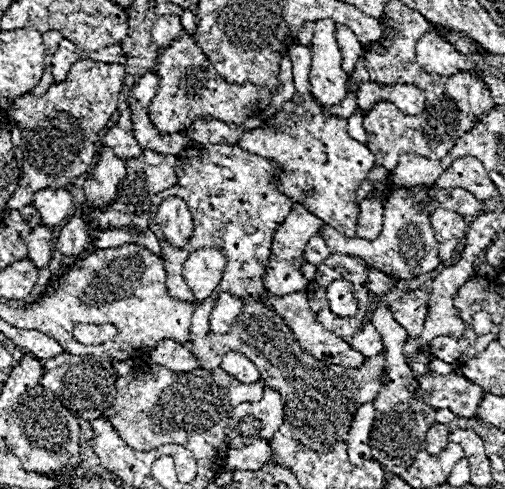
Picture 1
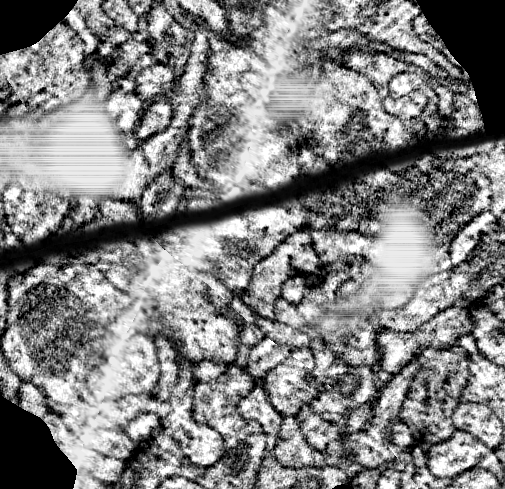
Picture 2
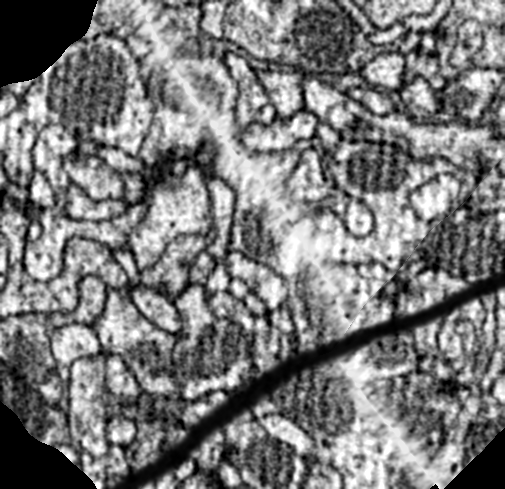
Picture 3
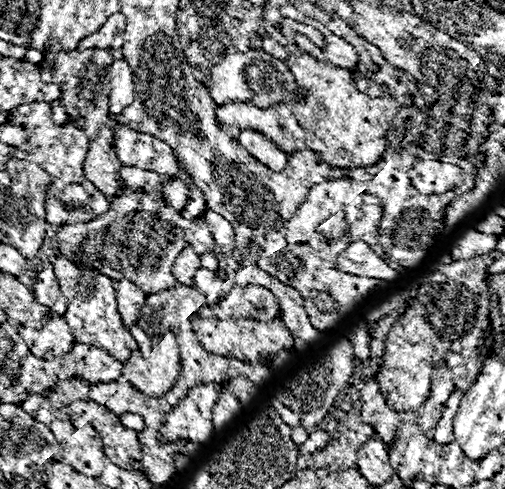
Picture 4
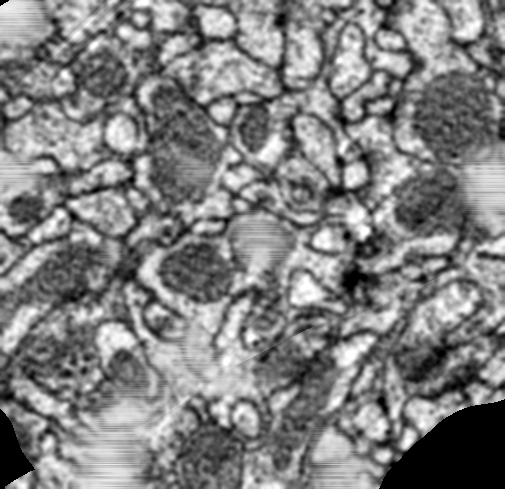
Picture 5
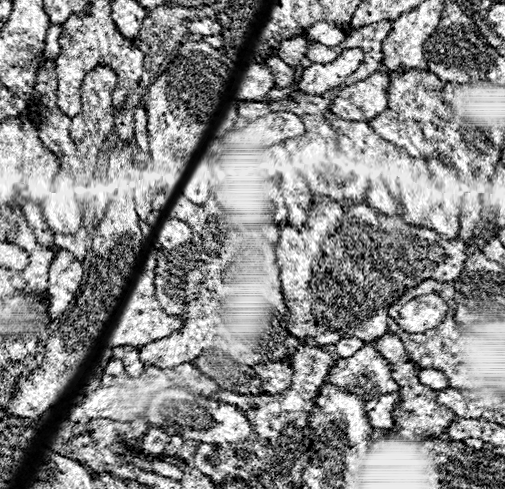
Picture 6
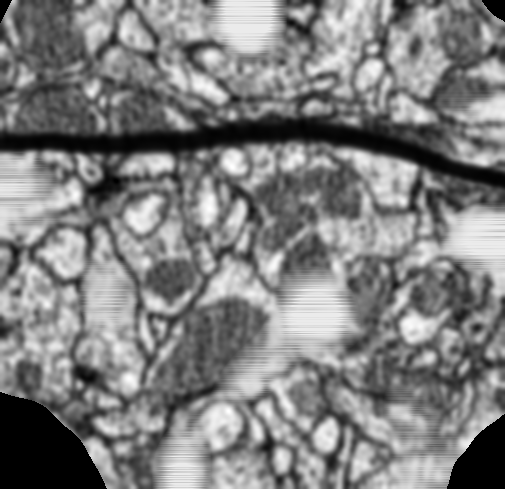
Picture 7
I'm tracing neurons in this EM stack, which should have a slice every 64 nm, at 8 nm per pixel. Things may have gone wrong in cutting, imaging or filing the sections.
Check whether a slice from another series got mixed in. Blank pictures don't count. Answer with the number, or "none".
none

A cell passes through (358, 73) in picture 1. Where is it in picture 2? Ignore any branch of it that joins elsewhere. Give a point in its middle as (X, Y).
(136, 431)

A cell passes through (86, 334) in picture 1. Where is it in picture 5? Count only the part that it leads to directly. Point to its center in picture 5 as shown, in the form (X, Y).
(245, 419)

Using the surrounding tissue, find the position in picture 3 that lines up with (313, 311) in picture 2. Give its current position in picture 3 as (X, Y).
(225, 316)

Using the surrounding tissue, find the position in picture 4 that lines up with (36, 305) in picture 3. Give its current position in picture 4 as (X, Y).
(49, 386)

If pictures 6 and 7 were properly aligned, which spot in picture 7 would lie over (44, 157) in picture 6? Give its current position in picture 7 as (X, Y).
(325, 52)

